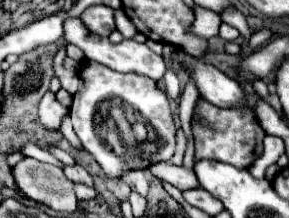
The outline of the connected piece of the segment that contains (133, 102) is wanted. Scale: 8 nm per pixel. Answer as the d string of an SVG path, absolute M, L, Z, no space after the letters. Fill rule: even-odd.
M85 60L83 68L79 68L79 78L81 78L81 84L79 84L79 90L73 96L73 104L71 104L73 130L79 136L83 148L97 160L97 164L103 168L103 172L107 176L115 178L115 176L121 174L121 170L147 168L149 164L173 158L173 152L175 152L175 122L173 122L173 116L171 116L171 106L169 106L167 94L165 94L165 90L159 88L157 82L151 82L151 78L147 78L143 74L121 74L121 72L115 72L115 70L99 64L99 62L89 62L89 60ZM111 98L121 98L125 104L133 106L133 110L137 110L155 128L159 142L163 144L163 146L159 146L159 150L155 154L151 154L149 158L133 158L133 162L127 162L127 160L119 158L113 150L109 150L109 146L105 146L99 140L99 136L95 134L93 116L95 116L97 106L103 100L111 100Z

